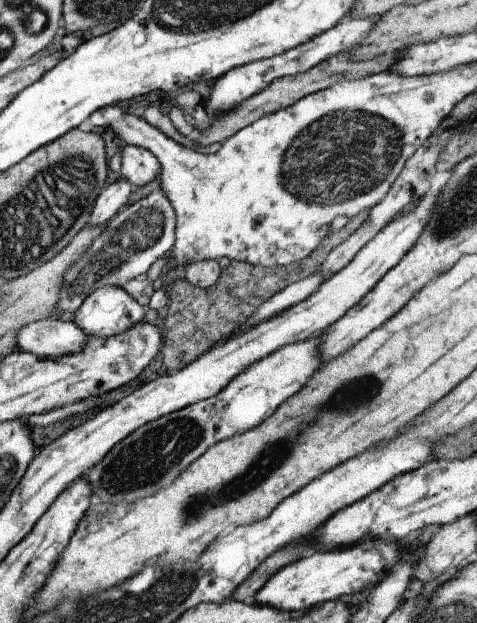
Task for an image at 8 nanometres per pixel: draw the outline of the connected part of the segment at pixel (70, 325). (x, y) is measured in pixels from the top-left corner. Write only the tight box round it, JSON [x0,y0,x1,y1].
[16,315,87,358]

